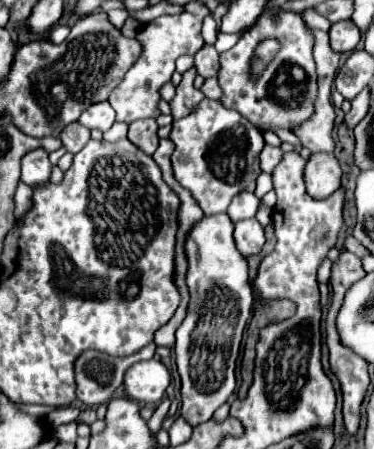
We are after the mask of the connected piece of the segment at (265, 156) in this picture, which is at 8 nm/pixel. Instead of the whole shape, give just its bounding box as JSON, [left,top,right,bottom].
[261,145,283,173]

